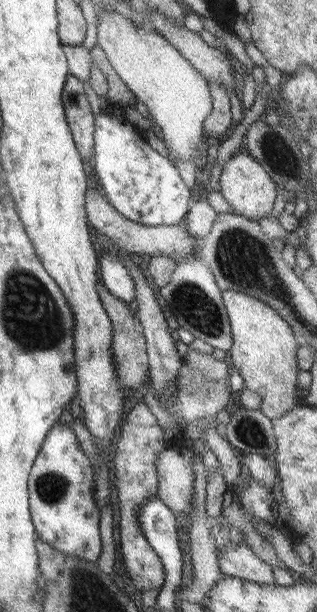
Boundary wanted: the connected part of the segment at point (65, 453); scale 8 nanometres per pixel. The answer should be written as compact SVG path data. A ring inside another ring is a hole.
M57 423L56 427L48 432L29 475L28 489L31 518L40 541L54 547L62 554L76 555L78 558L96 563L100 558L102 543L99 531L100 509L94 502L93 483L95 483L93 466L82 451L75 431L71 426Z

